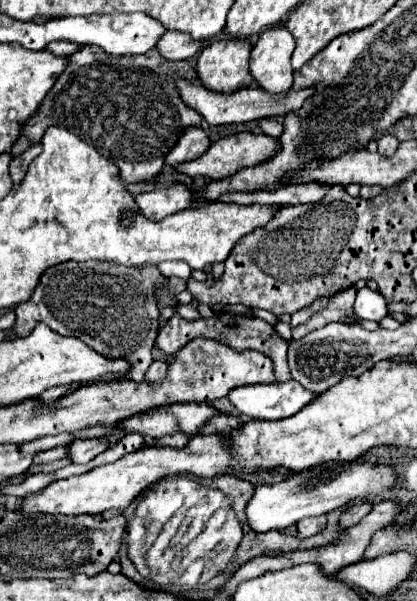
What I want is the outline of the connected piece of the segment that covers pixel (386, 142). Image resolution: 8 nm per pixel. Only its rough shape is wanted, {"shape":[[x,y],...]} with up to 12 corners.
{"shape":[[385,134],[379,140],[379,152],[383,156],[395,154],[399,140]]}

